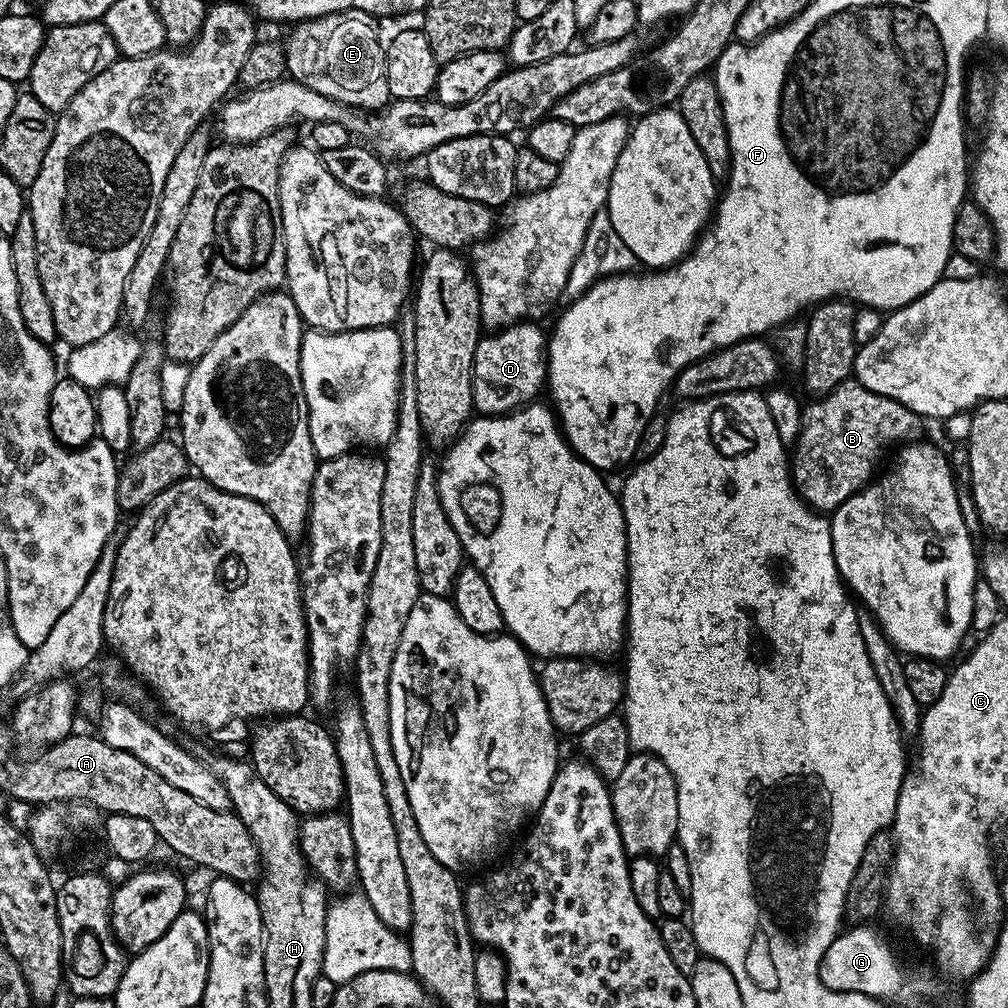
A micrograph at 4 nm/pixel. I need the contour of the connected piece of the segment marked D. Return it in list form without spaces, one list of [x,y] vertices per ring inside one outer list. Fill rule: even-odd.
[[[517,322],[481,335],[472,363],[472,407],[482,416],[504,416],[533,403],[546,384],[546,332],[536,322]]]

